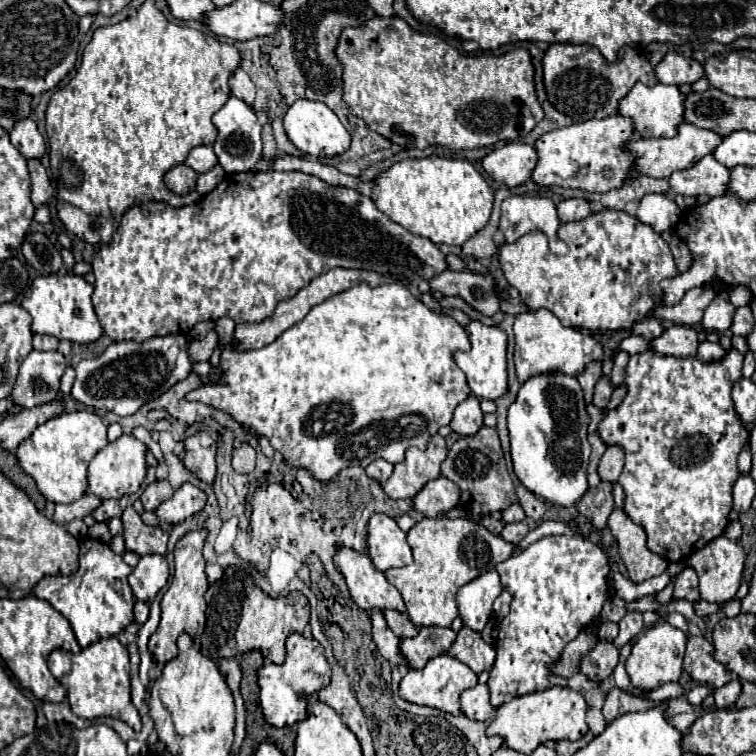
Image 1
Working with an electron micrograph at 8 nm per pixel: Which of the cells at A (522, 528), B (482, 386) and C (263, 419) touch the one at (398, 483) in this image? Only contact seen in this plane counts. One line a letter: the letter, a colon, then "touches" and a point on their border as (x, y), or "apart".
A: apart
B: apart
C: touches (415, 446)

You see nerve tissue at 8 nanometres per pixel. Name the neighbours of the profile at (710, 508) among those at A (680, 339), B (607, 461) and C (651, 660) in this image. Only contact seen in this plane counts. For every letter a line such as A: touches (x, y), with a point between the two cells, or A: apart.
A: touches (672, 354)
B: touches (623, 458)
C: apart

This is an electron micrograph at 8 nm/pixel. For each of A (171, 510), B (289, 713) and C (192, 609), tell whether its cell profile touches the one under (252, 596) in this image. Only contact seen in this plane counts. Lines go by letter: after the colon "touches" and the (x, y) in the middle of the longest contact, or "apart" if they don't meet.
A: apart
B: touches (285, 649)
C: touches (205, 611)

